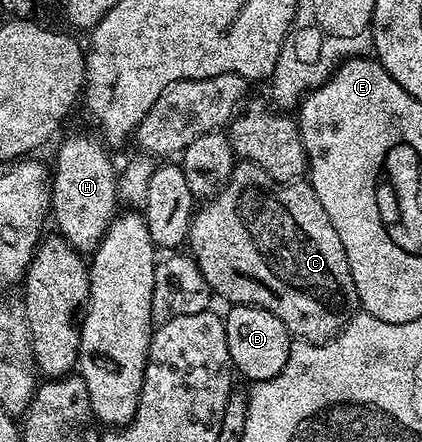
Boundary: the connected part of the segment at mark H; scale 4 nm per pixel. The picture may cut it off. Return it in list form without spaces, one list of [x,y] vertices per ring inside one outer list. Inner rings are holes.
[[[71,134],[55,154],[55,170],[51,174],[51,212],[54,229],[75,251],[94,255],[117,217],[115,205],[120,205],[117,166],[111,163],[108,147],[98,137]]]

